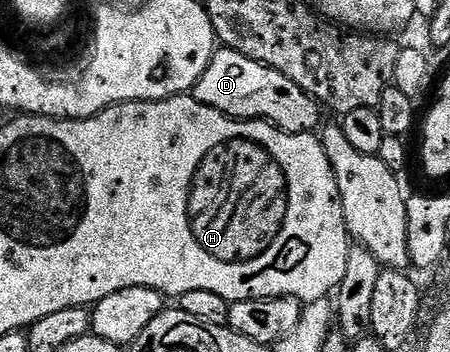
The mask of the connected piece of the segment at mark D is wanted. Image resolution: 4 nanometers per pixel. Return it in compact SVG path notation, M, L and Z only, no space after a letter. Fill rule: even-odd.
M222 45L215 50L208 69L204 69L192 94L196 101L231 115L233 119L261 119L263 123L270 123L293 135L314 133L320 127L320 104L317 99L300 89L300 85L288 81L284 73L257 63L233 47Z

